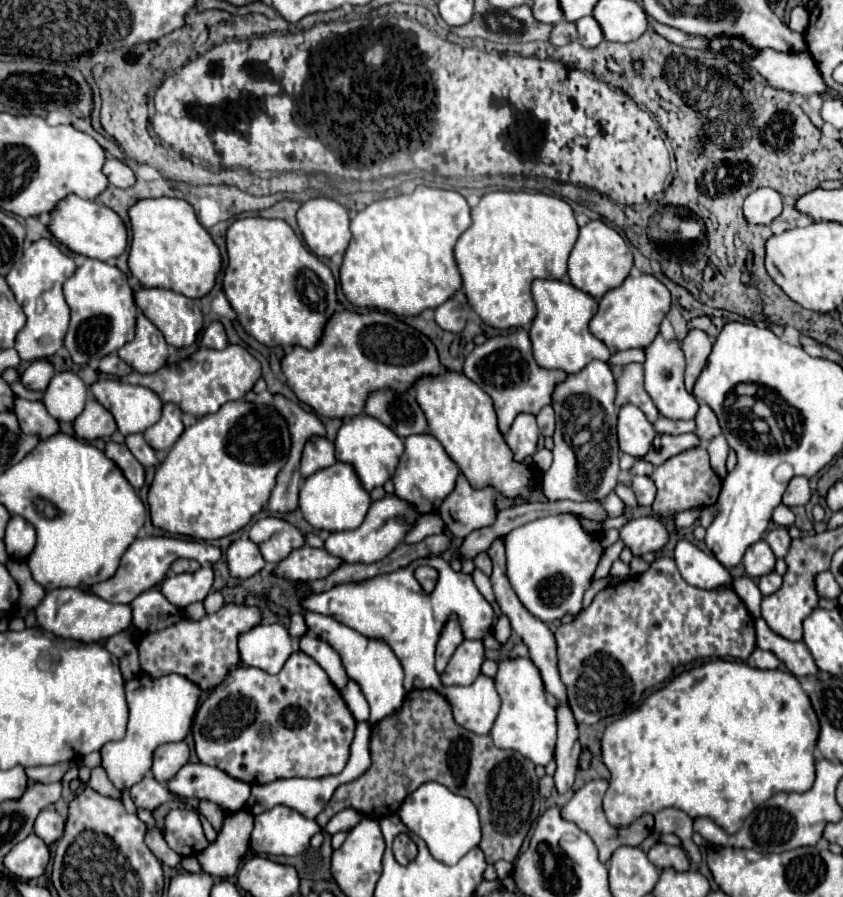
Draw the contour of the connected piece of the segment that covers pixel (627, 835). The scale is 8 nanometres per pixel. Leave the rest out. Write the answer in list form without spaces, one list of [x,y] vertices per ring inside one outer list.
[[[591,780],[591,782],[587,782],[581,790],[577,790],[575,796],[561,808],[561,816],[563,816],[565,820],[573,820],[581,830],[585,830],[585,832],[593,838],[593,842],[595,842],[595,846],[597,846],[597,850],[599,850],[599,860],[601,860],[603,864],[611,858],[611,854],[613,854],[619,846],[639,846],[639,844],[649,836],[649,832],[651,832],[651,828],[653,828],[653,816],[651,816],[651,814],[643,814],[641,818],[637,818],[635,822],[631,822],[631,824],[625,826],[625,828],[615,828],[615,826],[611,826],[611,824],[607,822],[607,816],[605,816],[605,812],[603,812],[603,806],[601,806],[601,800],[603,800],[603,796],[605,796],[605,790],[607,790],[607,782],[605,782],[605,780]]]

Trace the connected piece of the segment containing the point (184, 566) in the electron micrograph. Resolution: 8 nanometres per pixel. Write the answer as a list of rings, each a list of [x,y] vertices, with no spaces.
[[[179,558],[179,560],[175,560],[175,562],[171,564],[171,570],[173,570],[175,574],[183,574],[183,572],[195,572],[199,566],[201,566],[201,564],[195,562],[195,560]]]

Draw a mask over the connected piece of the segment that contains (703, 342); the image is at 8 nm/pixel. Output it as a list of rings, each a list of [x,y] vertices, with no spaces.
[[[693,328],[689,330],[689,334],[685,336],[685,340],[681,342],[681,350],[685,354],[687,360],[687,368],[685,368],[685,386],[691,392],[693,384],[697,380],[697,376],[701,374],[701,370],[705,368],[707,356],[711,352],[711,340],[705,332]]]

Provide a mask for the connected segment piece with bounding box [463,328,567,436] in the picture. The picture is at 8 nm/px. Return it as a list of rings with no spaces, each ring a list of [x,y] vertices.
[[[523,328],[515,330],[515,334],[509,336],[493,336],[485,344],[475,346],[465,358],[463,374],[493,398],[493,406],[499,420],[499,432],[503,436],[507,434],[517,414],[537,416],[537,412],[545,404],[551,404],[551,392],[555,384],[559,384],[567,376],[563,370],[541,368],[535,362],[531,352],[529,332]]]

